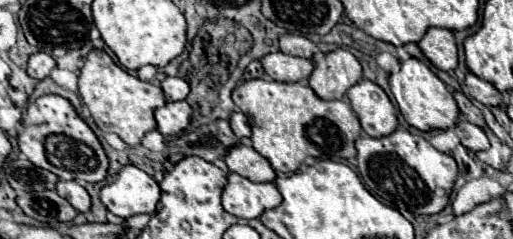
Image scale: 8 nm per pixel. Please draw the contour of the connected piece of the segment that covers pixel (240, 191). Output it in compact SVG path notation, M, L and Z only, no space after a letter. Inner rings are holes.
M236 173L228 175L222 191L222 207L236 217L256 219L266 209L276 207L282 201L280 191L274 183L254 183Z

